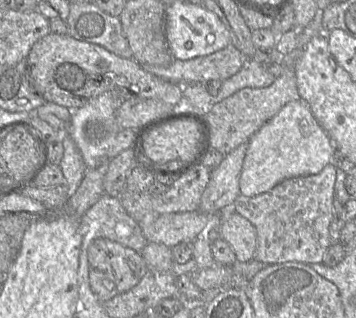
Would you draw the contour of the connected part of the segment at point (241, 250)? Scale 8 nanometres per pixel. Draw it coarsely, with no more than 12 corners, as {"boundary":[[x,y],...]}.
{"boundary":[[221,212],[220,238],[238,262],[254,259],[257,232],[245,217]]}

